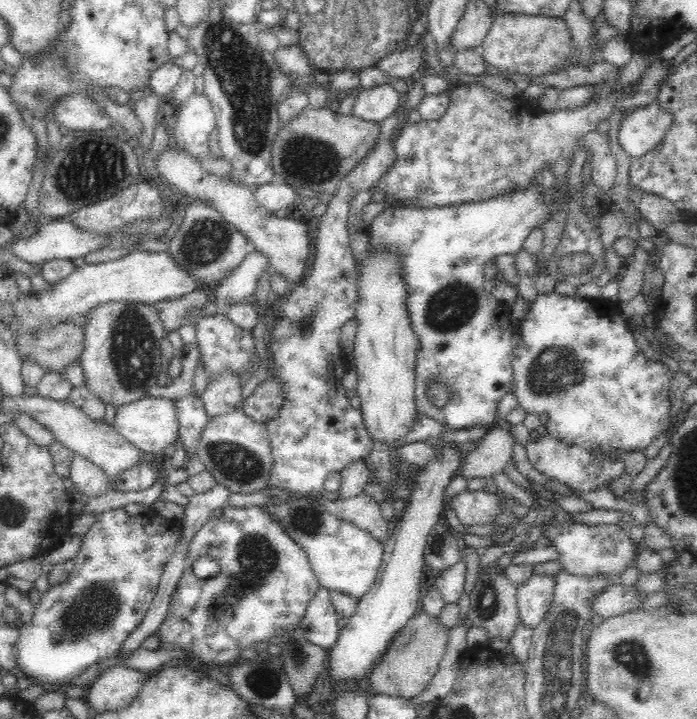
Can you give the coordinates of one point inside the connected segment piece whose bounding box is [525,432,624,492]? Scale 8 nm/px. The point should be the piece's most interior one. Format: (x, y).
(577, 466)

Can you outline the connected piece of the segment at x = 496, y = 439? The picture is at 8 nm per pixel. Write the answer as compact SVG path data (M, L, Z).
M501 427L487 430L473 448L465 451L459 473L466 478L487 478L503 472L513 460L515 444L512 431Z

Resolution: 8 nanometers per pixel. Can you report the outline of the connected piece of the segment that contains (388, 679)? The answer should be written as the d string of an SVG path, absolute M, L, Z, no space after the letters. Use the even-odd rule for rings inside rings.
M421 611L392 638L386 653L380 656L368 677L373 692L394 697L412 698L424 692L436 676L442 657L448 650L450 628L443 626L437 616Z

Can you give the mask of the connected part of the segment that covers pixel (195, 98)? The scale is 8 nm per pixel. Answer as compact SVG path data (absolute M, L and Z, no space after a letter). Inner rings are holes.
M194 92L190 98L178 106L176 120L171 126L171 144L197 161L202 160L204 156L212 156L209 141L212 131L217 126L216 122L214 109L206 94Z

